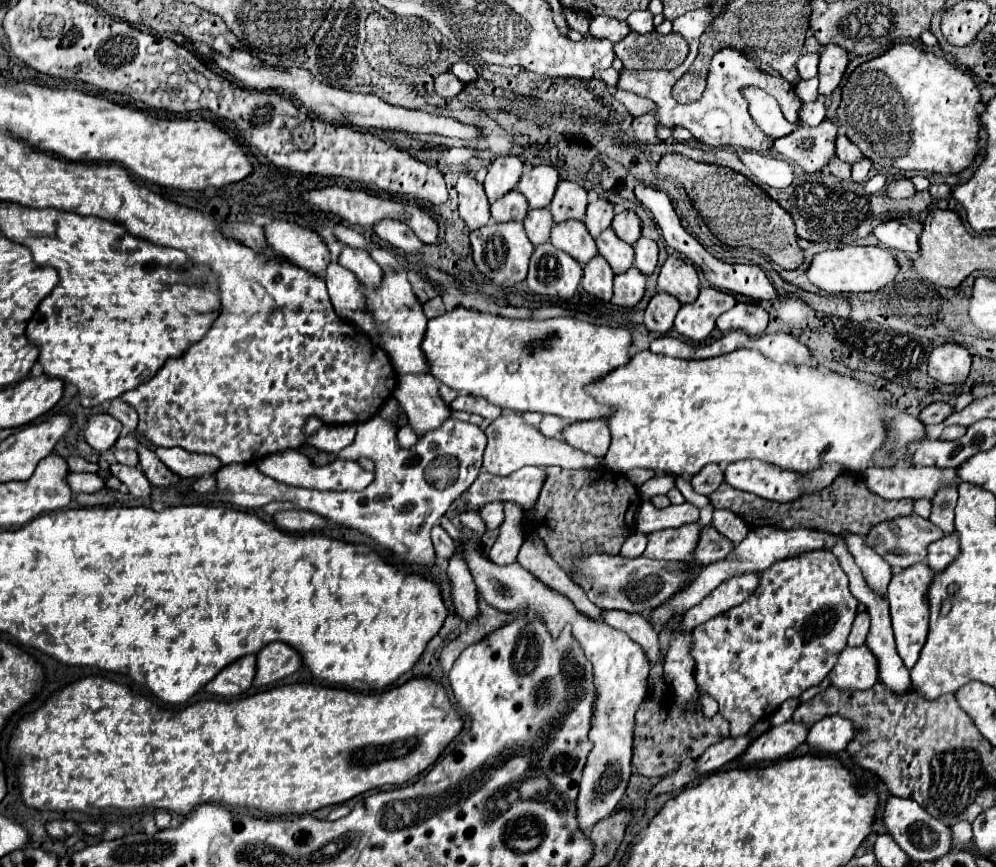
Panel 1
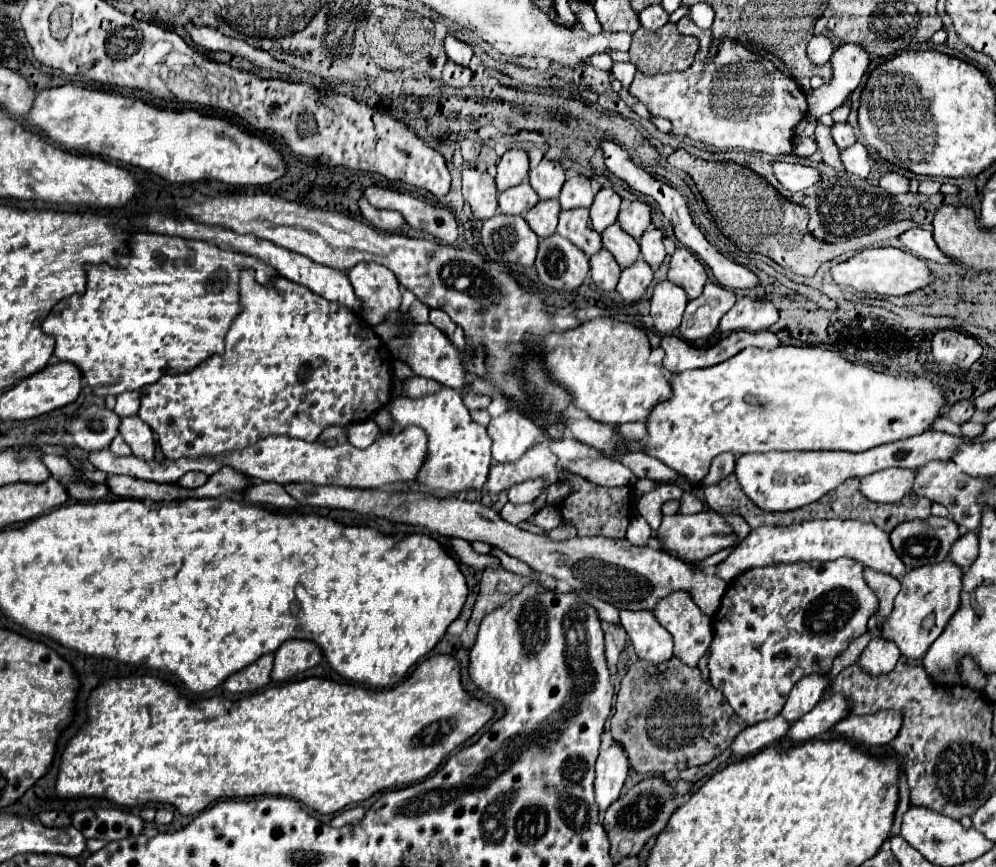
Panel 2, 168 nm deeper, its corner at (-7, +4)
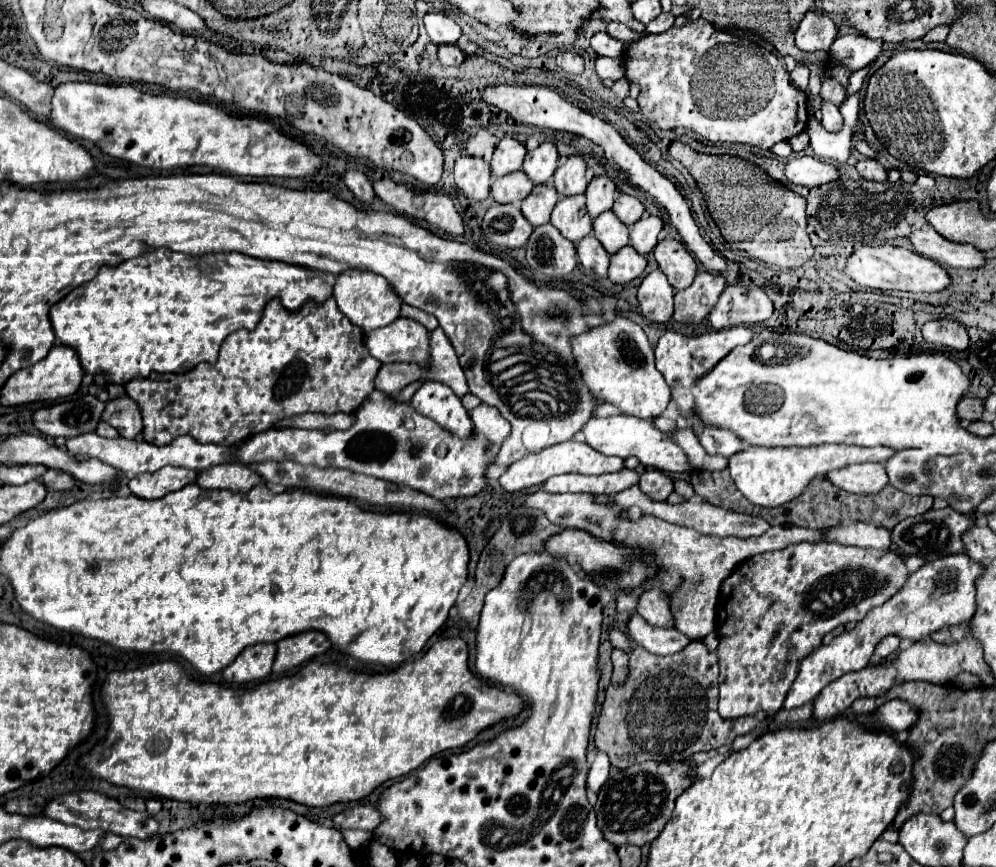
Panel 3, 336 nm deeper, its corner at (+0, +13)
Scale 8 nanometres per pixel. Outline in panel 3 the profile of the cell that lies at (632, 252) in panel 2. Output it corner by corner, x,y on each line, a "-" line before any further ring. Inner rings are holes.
612,210
602,212
594,218
594,234
608,254
616,254
620,248
630,244
628,226
622,224

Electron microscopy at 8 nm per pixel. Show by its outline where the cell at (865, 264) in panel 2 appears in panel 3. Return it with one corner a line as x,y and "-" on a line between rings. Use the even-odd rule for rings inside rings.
862,246
846,262
846,270
854,282
866,284
870,290
906,290
906,292
940,292
950,286
950,276
938,262
914,254
900,246

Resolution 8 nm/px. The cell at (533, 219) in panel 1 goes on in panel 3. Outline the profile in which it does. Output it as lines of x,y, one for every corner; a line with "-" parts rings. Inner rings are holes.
538,184
522,200
522,214
532,226
542,226
550,222
550,212
558,202
558,192
552,184

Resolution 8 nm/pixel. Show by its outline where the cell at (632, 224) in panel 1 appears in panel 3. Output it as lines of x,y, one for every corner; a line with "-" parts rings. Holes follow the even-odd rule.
620,194
614,202
614,208
612,212
626,224
626,226
632,226
634,222
640,220
642,212
644,212
644,206
638,198
634,196
628,196
628,194

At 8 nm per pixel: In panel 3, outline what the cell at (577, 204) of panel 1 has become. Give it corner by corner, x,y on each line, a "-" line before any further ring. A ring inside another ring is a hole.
568,156
562,166
554,172
554,186
560,196
574,196
584,194
588,180
586,180
586,162
582,156

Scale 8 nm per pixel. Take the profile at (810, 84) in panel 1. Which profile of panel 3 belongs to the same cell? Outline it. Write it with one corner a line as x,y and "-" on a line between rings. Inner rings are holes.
797,65
795,69
790,72
790,81
794,87
805,91
809,83
810,72
806,66

